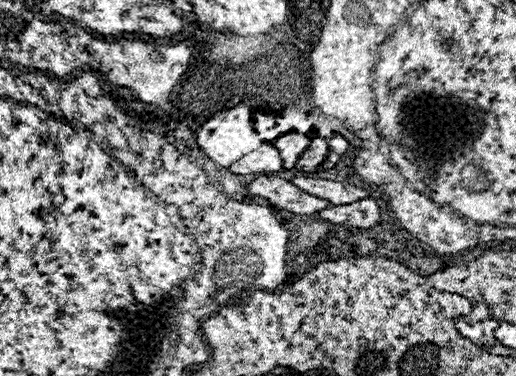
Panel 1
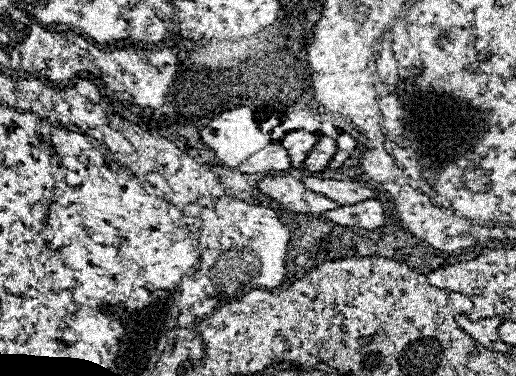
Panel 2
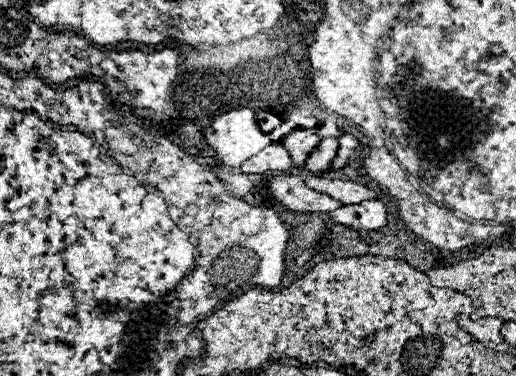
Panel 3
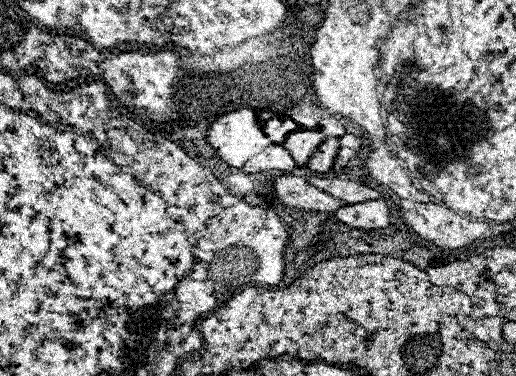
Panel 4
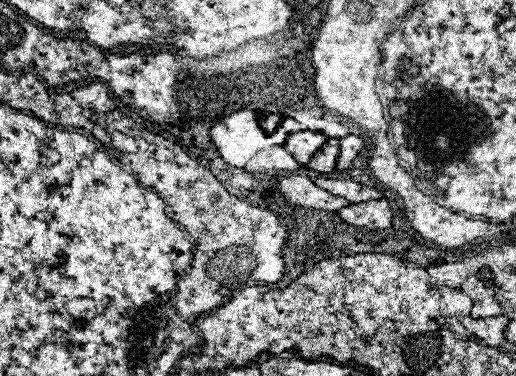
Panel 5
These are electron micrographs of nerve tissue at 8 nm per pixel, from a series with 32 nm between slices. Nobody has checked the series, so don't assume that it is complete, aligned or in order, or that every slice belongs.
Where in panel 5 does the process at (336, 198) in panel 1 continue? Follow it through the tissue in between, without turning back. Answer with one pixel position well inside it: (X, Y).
(354, 192)

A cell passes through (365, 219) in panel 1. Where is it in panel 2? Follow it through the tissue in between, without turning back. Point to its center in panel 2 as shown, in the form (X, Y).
(369, 215)

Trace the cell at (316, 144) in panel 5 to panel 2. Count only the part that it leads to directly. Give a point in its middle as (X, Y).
(298, 143)

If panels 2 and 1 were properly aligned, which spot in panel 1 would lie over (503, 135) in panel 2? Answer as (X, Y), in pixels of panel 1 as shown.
(501, 134)

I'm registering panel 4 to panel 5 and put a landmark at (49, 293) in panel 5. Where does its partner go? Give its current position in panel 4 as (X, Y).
(49, 293)

